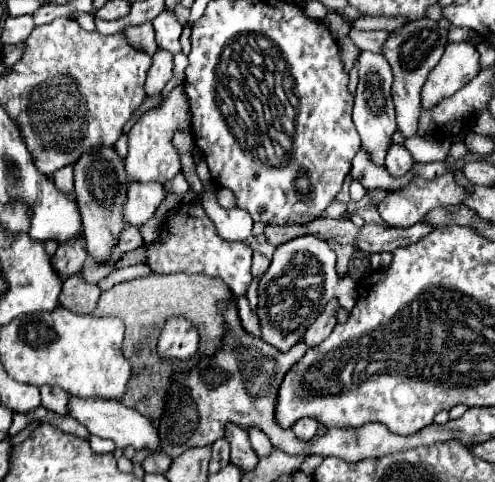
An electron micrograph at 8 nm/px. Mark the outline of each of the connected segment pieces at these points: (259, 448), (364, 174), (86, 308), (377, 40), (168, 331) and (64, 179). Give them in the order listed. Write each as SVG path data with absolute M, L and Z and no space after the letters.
M252 429L252 431L248 431L248 435L250 435L250 441L252 441L252 447L256 449L256 453L258 453L260 457L266 457L266 455L270 455L270 453L274 451L270 439L268 439L264 433Z
M360 151L354 161L352 161L352 171L350 171L350 177L358 183L364 185L364 189L386 189L386 191L396 191L396 189L402 189L404 185L408 185L412 179L416 177L411 172L406 175L395 178L392 175L388 175L386 167L376 167L368 155L364 155L364 151Z
M72 275L70 279L66 279L62 283L62 293L60 293L60 305L66 307L68 311L74 313L90 313L100 297L100 289L98 285L92 283L84 283L84 279L80 279L80 275Z
M352 27L348 37L352 39L352 43L360 49L360 51L372 51L372 53L380 53L382 45L388 37L388 31L362 31Z
M168 317L158 337L158 355L162 359L188 361L196 355L198 343L200 335L186 317Z
M66 165L66 167L62 167L60 171L56 171L56 173L54 173L54 181L56 181L56 185L58 185L62 191L72 193L72 183L74 183L74 169L72 169L72 165Z

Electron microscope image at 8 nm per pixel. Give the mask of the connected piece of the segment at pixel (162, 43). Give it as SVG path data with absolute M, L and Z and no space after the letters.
M164 9L156 21L154 21L154 27L156 27L156 41L158 41L158 47L164 47L166 51L170 53L180 53L182 51L182 45L180 45L180 35L182 35L182 23L178 21L178 17L174 15L172 9Z

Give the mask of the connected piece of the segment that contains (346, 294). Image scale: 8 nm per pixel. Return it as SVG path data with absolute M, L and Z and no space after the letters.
M312 235L296 237L274 251L274 259L260 279L256 313L262 323L262 339L280 351L288 351L302 341L306 329L316 321L318 311L324 311L328 301L338 299L344 307L344 301L356 301L356 295L354 279L342 279L336 273L336 253L324 239Z

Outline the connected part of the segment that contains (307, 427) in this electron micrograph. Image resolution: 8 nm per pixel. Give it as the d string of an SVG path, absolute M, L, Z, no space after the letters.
M304 417L304 419L300 419L300 421L296 421L296 423L292 425L292 431L296 433L298 439L312 439L312 435L316 435L318 427L320 427L320 423L318 423L316 419Z

